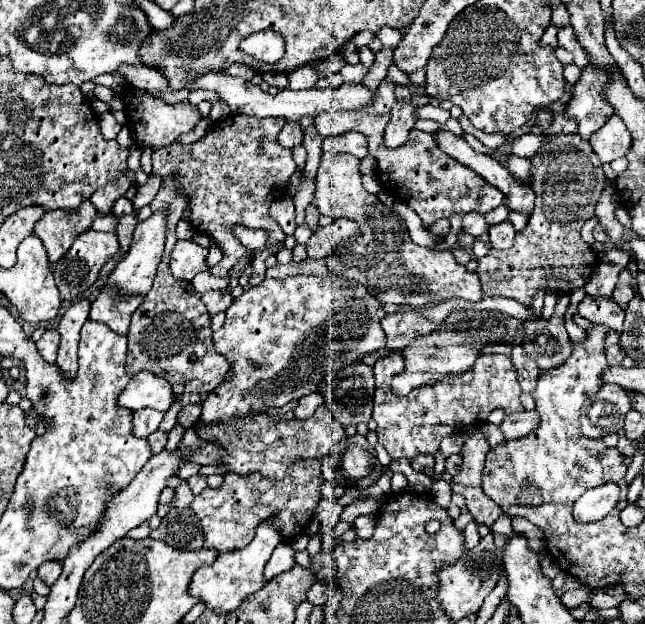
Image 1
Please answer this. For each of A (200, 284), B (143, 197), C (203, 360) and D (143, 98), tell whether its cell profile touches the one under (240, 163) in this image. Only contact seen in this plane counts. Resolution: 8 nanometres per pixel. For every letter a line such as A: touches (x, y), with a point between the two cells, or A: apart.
A: touches (217, 277)
B: touches (157, 176)
C: touches (178, 189)
D: touches (165, 146)

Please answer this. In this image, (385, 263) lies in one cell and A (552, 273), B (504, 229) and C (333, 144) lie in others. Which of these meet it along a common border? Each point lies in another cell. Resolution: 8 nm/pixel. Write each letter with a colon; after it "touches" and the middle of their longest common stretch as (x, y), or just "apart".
A: touches (479, 282)
B: apart
C: touches (343, 152)

